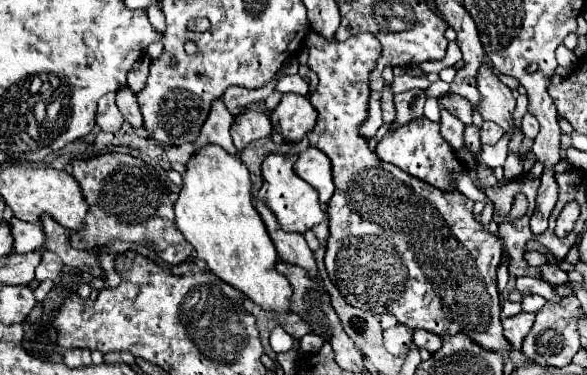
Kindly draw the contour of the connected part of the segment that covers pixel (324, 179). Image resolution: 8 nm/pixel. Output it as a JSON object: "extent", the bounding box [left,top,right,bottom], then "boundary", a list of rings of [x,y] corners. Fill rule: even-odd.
{"extent":[295,146,335,210],"boundary":[[[309,146],[305,152],[299,154],[299,158],[295,162],[295,174],[319,192],[319,202],[325,210],[327,200],[335,192],[329,158],[321,150],[315,150],[313,146]]]}

